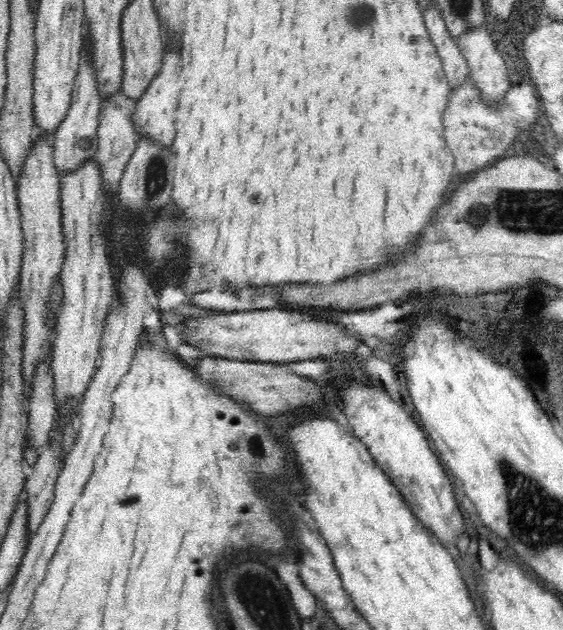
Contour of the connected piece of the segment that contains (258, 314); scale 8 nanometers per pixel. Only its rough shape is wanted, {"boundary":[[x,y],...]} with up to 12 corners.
{"boundary":[[199,308],[178,355],[277,364],[364,342],[317,313]]}

